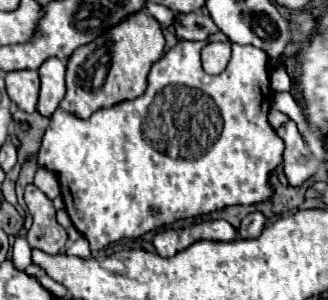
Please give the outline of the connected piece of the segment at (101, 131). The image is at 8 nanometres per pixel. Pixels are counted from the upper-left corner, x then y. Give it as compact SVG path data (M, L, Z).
M216 32L212 34L212 38L204 40L204 42L178 42L170 52L166 52L158 62L152 64L150 74L148 74L148 86L144 90L144 94L140 98L128 100L128 102L118 102L112 108L100 108L98 112L94 112L88 120L76 118L74 114L68 114L66 110L58 108L52 118L50 124L42 136L42 144L40 144L40 152L38 152L38 164L50 172L56 174L60 188L62 188L62 198L66 204L66 212L72 220L72 224L88 238L90 248L92 250L100 250L116 240L122 238L140 238L142 234L150 232L152 228L160 228L166 224L172 224L180 218L194 218L200 214L208 214L226 206L250 206L250 204L258 204L258 202L266 202L274 196L274 190L270 186L270 176L276 170L276 166L282 162L282 152L284 152L284 142L282 138L276 134L276 130L268 124L268 112L270 112L270 104L272 104L272 88L270 88L270 66L268 66L268 54L256 46L240 46L240 44L232 44L232 58L226 66L226 70L218 76L210 76L202 70L200 64L200 50L208 44L208 42L226 42L226 34Z

